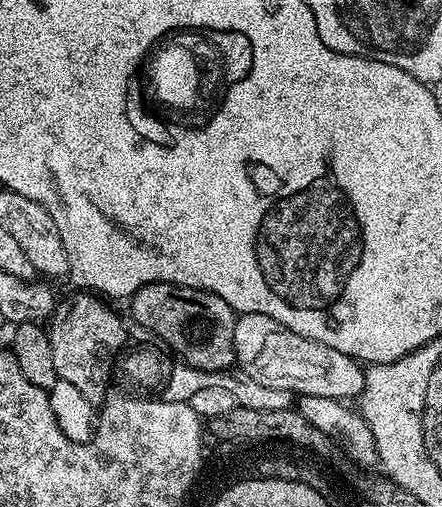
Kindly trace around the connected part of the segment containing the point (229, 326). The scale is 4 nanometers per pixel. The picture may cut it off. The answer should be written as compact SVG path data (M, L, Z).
M152 283L136 291L127 306L133 310L134 321L158 335L181 358L178 360L184 366L204 371L227 371L234 366L237 315L223 297L174 283Z

